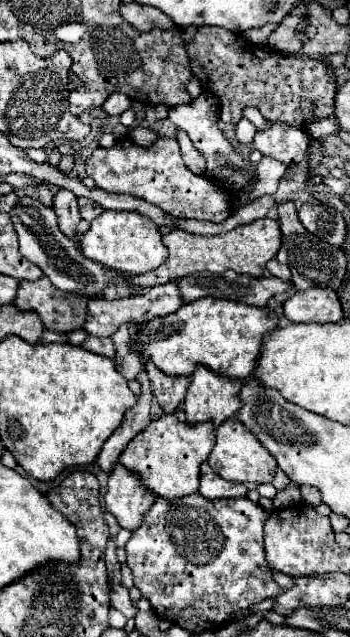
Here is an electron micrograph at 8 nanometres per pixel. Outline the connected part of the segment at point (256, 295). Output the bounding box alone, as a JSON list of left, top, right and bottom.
[178,270,292,308]

